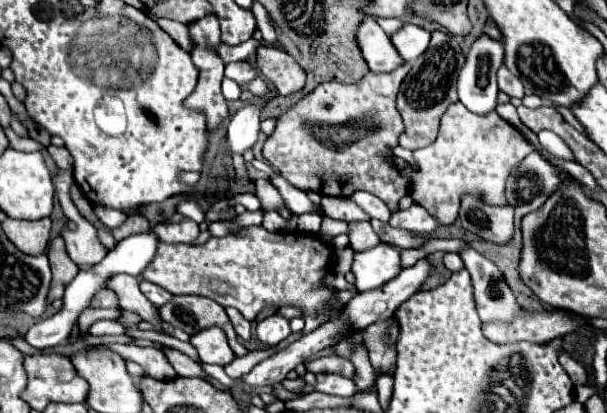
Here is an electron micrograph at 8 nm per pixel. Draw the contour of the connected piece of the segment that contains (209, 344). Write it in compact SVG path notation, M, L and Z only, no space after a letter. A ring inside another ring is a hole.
M209 327L205 331L197 331L197 335L189 337L189 343L197 349L199 359L203 363L227 365L235 359L225 333L219 327Z

